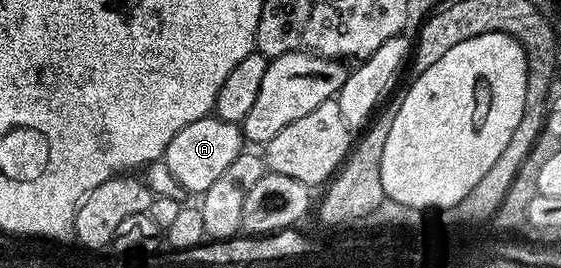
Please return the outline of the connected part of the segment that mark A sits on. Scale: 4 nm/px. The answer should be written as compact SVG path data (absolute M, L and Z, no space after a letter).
M211 114L184 126L180 134L172 138L172 142L166 147L164 161L168 170L174 176L176 182L186 188L187 193L201 194L236 162L236 158L244 150L244 137L241 127L227 120L222 120L217 114Z

